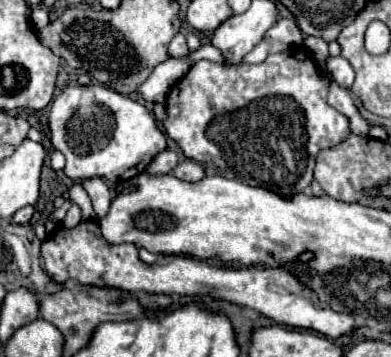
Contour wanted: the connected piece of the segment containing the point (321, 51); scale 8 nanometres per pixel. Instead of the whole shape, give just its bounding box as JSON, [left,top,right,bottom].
[304,37,328,61]

